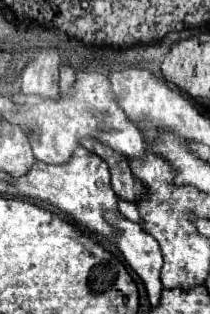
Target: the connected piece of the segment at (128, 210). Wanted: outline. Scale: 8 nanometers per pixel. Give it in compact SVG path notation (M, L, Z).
M120 199L120 201L118 201L118 207L120 207L120 213L122 213L124 217L130 217L130 221L136 221L136 223L140 223L140 225L142 225L142 219L140 219L138 209L136 209L136 205L134 205L134 203Z

